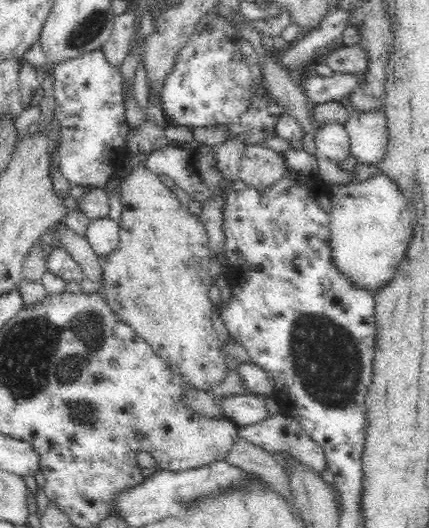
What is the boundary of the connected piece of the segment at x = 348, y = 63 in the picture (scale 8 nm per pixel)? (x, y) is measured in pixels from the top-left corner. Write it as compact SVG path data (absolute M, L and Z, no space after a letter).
M360 44L351 46L337 45L326 51L317 60L328 64L334 73L362 74L368 67L366 50Z

